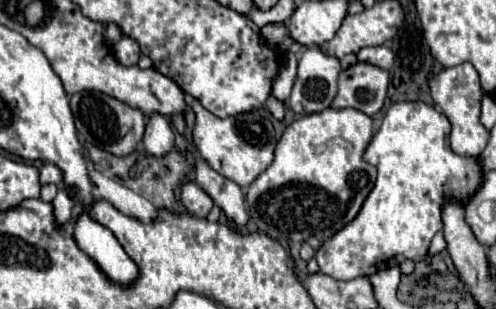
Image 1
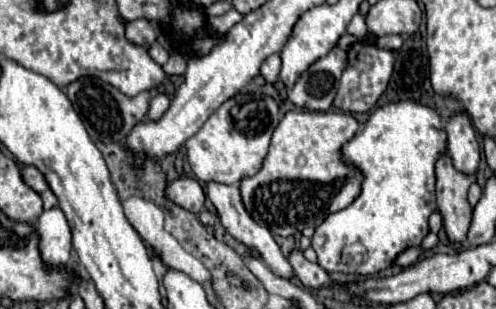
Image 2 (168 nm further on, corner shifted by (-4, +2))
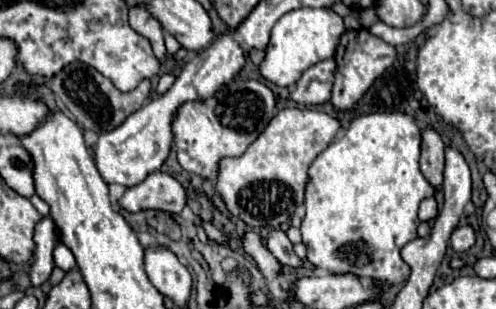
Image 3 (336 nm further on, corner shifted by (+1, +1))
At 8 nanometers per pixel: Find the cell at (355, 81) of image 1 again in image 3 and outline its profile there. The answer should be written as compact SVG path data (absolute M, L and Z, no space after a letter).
M360 28L360 30L346 30L340 38L340 44L336 48L334 60L338 64L336 68L336 80L332 88L332 104L340 110L350 110L362 96L364 92L372 86L372 82L396 60L396 50L394 46L386 44L382 38L374 36L370 30Z

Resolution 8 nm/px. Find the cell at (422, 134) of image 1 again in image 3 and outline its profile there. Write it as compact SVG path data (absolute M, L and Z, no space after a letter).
M404 112L366 114L350 122L344 136L332 142L308 170L306 182L306 216L302 218L302 244L308 250L308 260L316 268L330 270L332 274L356 274L380 284L402 284L408 280L408 264L402 260L400 250L416 238L418 204L434 196L432 184L418 168L420 158L420 128L416 120Z

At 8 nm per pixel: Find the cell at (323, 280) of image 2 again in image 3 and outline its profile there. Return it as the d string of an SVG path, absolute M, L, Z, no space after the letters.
M270 230L268 238L266 238L266 248L278 258L278 262L298 268L302 264L302 260L292 252L292 242L288 240L288 236L282 230Z

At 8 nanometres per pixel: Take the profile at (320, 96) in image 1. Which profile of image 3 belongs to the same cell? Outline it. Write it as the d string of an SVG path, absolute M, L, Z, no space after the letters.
M332 58L318 62L316 66L310 66L296 82L296 88L290 94L290 98L304 106L320 106L328 102L332 92L334 70L336 70L336 62Z

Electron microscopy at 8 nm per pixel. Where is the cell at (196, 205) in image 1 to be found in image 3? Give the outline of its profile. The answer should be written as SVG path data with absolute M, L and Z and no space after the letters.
M154 172L144 182L128 188L118 200L118 206L122 206L126 212L162 210L178 214L186 206L186 200L186 190L176 178L164 172Z

